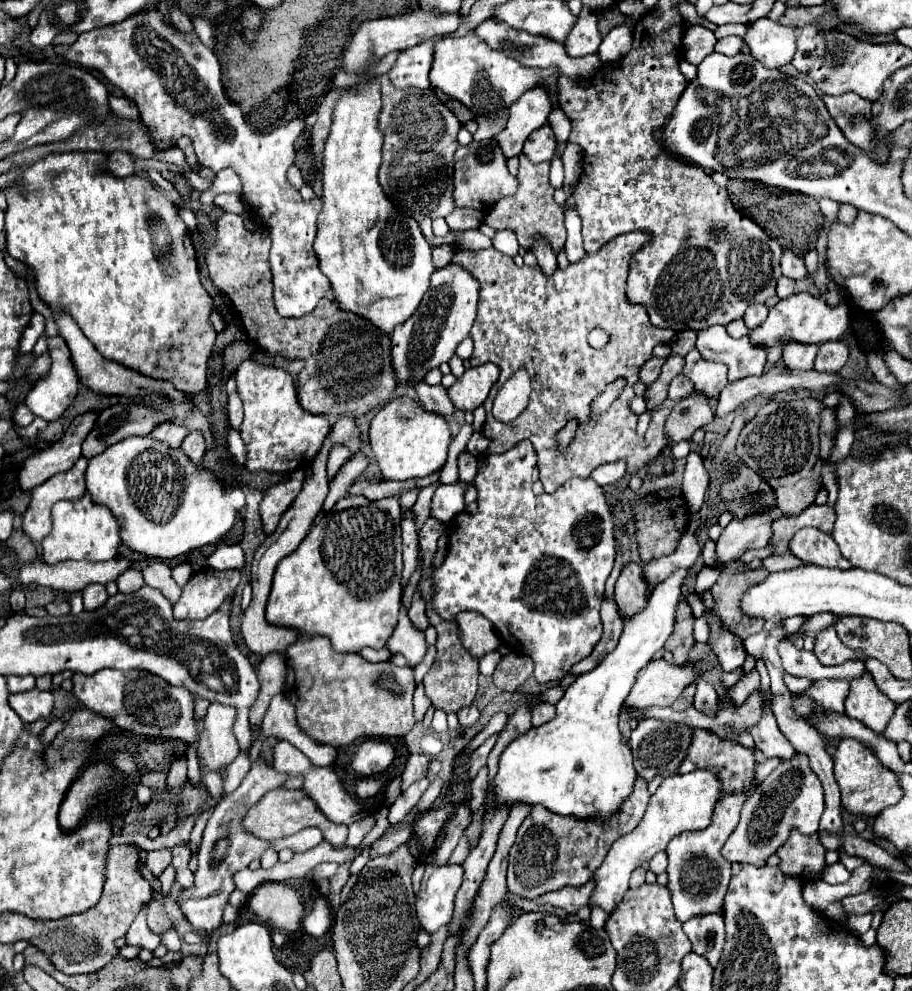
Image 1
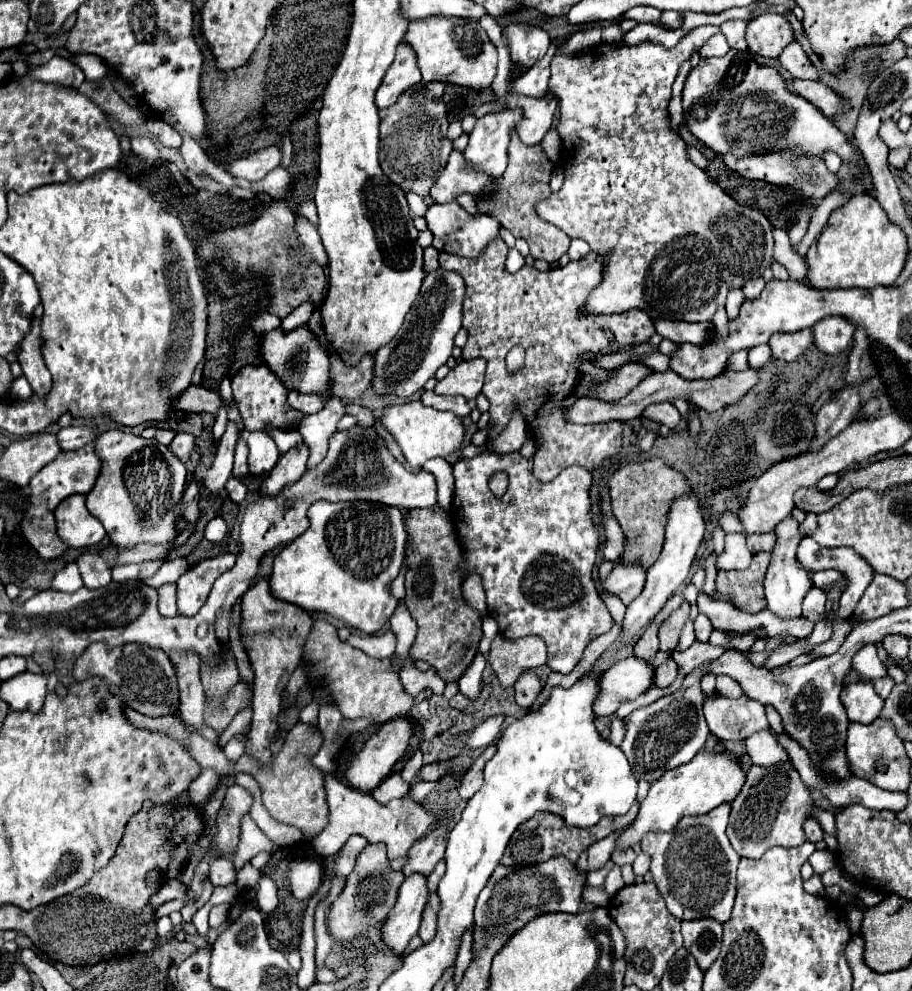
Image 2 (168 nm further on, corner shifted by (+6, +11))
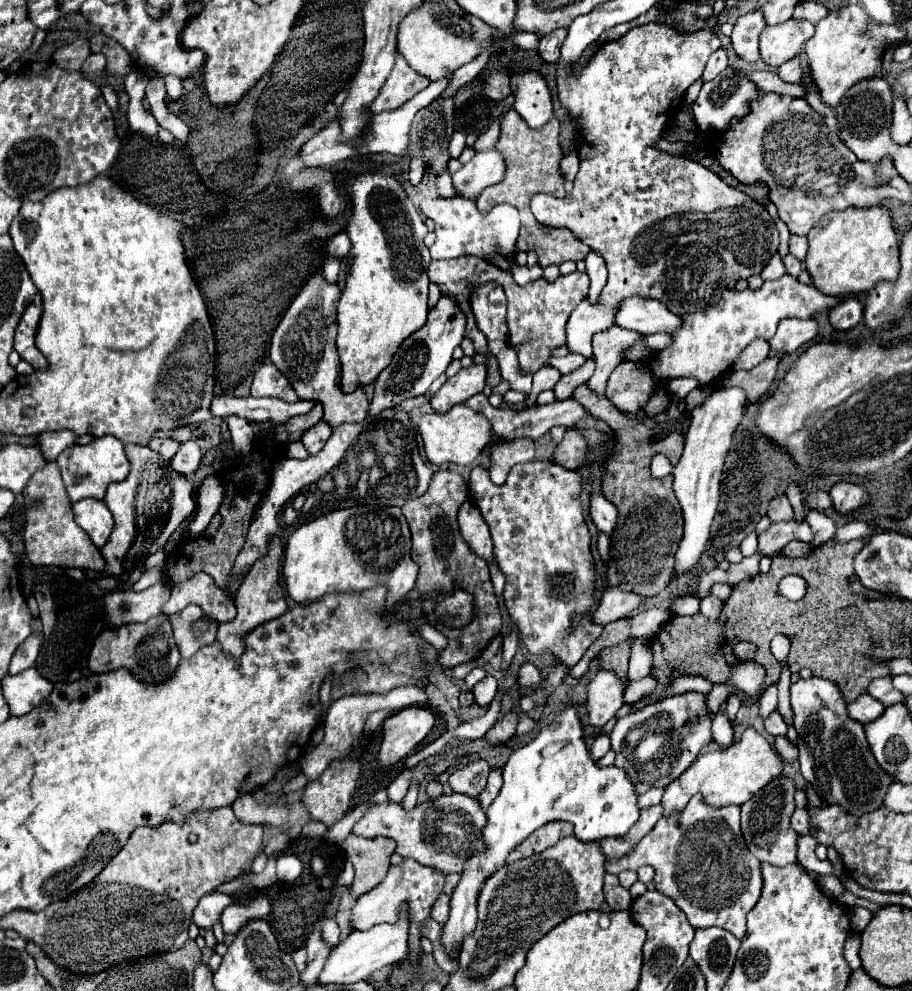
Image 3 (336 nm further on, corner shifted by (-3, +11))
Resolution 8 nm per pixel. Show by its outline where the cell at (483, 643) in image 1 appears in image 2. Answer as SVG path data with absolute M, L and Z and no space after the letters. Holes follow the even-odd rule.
M469 575L465 581L463 581L463 597L465 601L477 609L481 615L485 613L487 605L485 605L485 593L483 593L483 583L479 581L479 575Z

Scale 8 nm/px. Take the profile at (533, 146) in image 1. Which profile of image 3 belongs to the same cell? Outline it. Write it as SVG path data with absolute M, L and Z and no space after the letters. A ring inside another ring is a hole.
M528 71L510 79L514 109L530 129L540 129L552 119L552 95L540 73Z

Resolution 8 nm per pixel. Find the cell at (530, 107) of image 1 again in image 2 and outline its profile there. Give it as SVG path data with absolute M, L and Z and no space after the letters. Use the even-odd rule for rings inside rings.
M505 109L501 113L487 113L477 119L469 143L463 151L465 161L491 179L505 173L507 167L507 145L509 131L521 121L523 113L519 109Z

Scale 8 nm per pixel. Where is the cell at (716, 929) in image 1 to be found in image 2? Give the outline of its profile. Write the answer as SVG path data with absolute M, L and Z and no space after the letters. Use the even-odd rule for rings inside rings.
M715 919L683 921L681 933L685 939L685 949L695 957L701 971L709 969L719 955L723 941L723 927Z

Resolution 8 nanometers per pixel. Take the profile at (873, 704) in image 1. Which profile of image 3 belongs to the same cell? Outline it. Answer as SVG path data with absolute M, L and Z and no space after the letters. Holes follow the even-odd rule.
M862 693L856 701L852 701L848 705L850 717L860 723L870 723L870 721L878 719L884 713L884 709L886 707L878 699L874 699L870 693Z

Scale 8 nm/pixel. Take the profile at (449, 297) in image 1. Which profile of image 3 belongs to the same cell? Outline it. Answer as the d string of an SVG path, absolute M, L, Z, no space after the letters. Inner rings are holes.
M442 295L434 309L428 311L428 321L422 329L412 333L404 339L404 343L394 353L390 365L378 375L374 383L374 399L368 407L368 417L374 417L382 413L384 409L390 409L398 405L404 399L424 395L432 381L440 377L446 367L452 361L452 351L462 343L466 329L466 317L460 311L460 305L450 295Z

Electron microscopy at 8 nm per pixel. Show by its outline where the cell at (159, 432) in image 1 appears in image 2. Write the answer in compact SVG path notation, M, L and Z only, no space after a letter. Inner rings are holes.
M155 427L145 429L141 435L147 437L147 439L155 439L155 441L159 441L159 443L163 443L163 445L169 445L171 439L175 437L175 433L173 433L171 429L155 429Z

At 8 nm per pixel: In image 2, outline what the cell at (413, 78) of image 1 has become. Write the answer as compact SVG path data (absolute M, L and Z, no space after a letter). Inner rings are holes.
M401 43L397 47L395 61L387 69L383 81L377 89L377 95L375 95L377 107L383 109L383 107L393 105L403 91L417 85L419 81L421 81L421 73L417 67L417 57L415 57L413 49L409 49L405 43Z

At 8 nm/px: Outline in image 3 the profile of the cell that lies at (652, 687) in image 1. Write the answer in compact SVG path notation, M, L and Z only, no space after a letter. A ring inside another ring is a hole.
M606 669L598 671L598 675L588 683L586 709L594 727L604 727L616 715L616 711L624 705L626 687L628 681Z

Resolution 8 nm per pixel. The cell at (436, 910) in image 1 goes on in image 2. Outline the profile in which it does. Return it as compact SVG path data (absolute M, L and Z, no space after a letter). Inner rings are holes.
M415 873L403 881L397 901L381 927L381 941L393 953L402 956L409 939L418 934L427 895L429 891L423 875Z

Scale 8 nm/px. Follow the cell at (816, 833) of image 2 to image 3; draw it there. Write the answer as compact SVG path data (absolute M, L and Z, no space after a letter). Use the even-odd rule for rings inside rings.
M796 809L792 815L792 829L796 829L798 833L806 833L810 837L816 837L816 827L812 827L810 823L810 813L806 809Z

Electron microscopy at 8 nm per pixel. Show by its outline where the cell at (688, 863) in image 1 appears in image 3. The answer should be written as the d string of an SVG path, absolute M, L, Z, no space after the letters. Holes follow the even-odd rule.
M694 795L690 803L686 805L684 813L678 813L676 817L660 819L654 829L644 837L634 851L620 859L606 859L606 871L612 875L618 875L622 871L636 871L642 865L652 865L656 871L654 883L656 889L670 897L678 909L684 911L692 927L722 927L736 935L738 939L746 933L746 913L756 905L760 897L760 861L748 851L744 845L744 837L740 833L740 807L728 805L720 809L712 809L704 805L700 795Z

